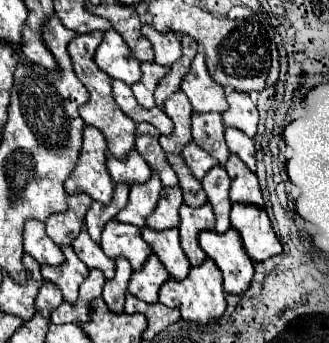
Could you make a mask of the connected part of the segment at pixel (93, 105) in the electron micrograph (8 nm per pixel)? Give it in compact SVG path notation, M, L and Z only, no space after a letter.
M92 31L92 33L86 33L86 35L78 35L78 37L74 37L68 43L68 53L72 57L72 67L74 67L76 77L84 83L84 87L90 93L88 103L84 103L80 107L80 117L84 119L86 125L92 125L92 127L102 131L102 135L106 137L108 149L110 149L110 153L114 157L124 159L124 155L130 149L134 149L134 129L136 129L136 123L126 113L122 113L122 109L116 105L116 101L112 97L112 79L94 61L94 53L96 53L98 45L102 43L102 37L104 37L104 31Z

